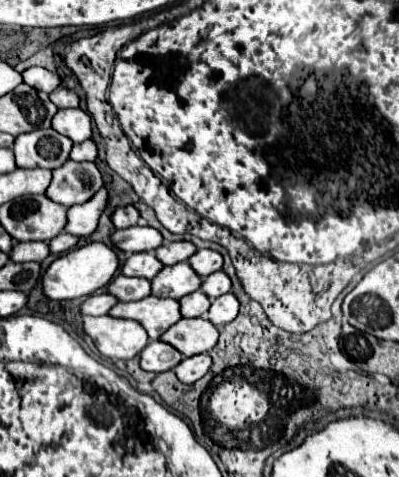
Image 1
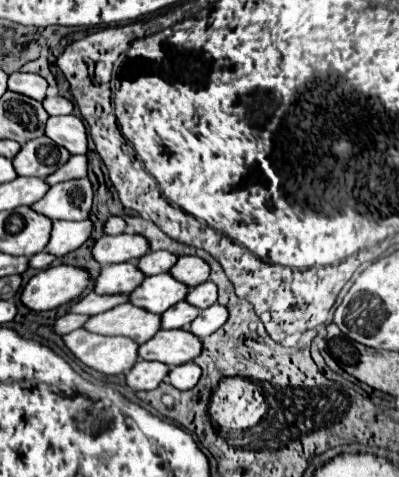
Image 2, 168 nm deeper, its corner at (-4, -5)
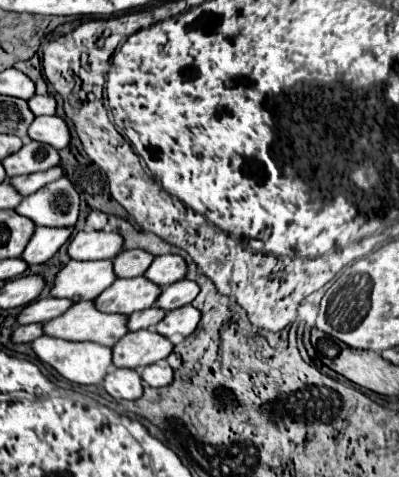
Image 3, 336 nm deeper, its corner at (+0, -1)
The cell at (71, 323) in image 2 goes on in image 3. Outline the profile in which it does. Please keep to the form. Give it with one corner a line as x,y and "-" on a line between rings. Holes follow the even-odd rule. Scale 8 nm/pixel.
42,324
18,326
18,328
14,330
14,334
12,334
12,340
14,340
14,342
32,342
32,340
44,336
44,334
40,332
40,328
42,328

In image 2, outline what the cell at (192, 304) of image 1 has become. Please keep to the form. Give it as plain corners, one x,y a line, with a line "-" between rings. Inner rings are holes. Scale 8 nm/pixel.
182,300
160,314
160,328
162,330
186,328
190,324
190,320
196,318
196,312
198,312
198,308
192,308
190,304
184,304
184,300

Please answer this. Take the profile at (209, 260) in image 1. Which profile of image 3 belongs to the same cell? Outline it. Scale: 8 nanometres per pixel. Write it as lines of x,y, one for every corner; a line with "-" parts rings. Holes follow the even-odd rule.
168,254
168,256
156,256
144,276
156,282
158,286
168,286
180,278
186,278
186,274
188,274
188,266
184,264
184,258

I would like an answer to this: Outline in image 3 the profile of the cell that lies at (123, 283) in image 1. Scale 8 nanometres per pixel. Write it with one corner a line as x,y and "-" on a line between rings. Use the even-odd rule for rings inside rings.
42,296
36,302
28,304
20,316
16,318
18,324
32,324
32,322
48,322
54,316
60,316
60,312
66,312
74,300
68,298
54,298
54,296

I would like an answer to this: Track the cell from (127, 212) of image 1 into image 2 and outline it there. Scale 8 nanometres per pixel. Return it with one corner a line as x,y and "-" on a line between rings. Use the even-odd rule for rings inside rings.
110,216
104,224
104,234
122,234
124,228
126,228
126,224
120,216

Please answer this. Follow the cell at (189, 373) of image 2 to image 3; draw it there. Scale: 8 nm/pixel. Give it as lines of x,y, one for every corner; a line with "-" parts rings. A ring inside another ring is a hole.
158,362
158,364
150,364
148,368
142,370
142,380
154,388
160,386
168,386
174,380
174,368
168,366
166,362

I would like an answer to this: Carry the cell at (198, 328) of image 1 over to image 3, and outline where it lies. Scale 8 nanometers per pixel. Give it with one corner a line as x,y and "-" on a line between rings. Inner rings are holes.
138,330
128,332
124,338
120,338
112,350
116,366
138,370
148,364
166,360
174,350
174,344
170,340
164,340
164,336
158,336
158,332

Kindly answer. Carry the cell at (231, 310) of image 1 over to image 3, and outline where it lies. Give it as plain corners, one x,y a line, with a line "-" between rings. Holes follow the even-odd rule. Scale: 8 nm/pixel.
184,306
170,310
162,322
158,322
156,332
170,338
174,344
180,344
184,336
190,336
200,324
200,310
194,306

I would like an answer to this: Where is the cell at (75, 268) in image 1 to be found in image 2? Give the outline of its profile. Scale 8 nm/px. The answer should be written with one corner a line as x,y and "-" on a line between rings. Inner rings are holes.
52,266
32,276
20,292
20,302
34,312
52,310
82,296
92,286
92,280
84,268
76,266

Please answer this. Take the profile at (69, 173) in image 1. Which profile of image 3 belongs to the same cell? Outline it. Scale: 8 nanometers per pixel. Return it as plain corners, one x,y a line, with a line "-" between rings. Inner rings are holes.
64,176
26,196
16,212
30,218
36,226
74,226
78,220
80,196

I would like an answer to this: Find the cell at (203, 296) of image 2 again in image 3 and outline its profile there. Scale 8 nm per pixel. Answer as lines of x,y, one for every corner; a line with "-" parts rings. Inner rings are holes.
178,280
170,286
166,286
160,294
160,298
156,300
156,306
164,308
164,310
174,310
174,308
182,308
186,304
192,304
192,300
200,294
200,286
192,280

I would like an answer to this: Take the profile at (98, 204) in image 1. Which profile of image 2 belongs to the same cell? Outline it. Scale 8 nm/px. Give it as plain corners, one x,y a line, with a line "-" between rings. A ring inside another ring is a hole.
56,220
56,222
52,222
52,234
50,234
46,252
52,256
64,256
64,254
80,248
90,238
90,232
92,232
90,220
84,220
84,222

